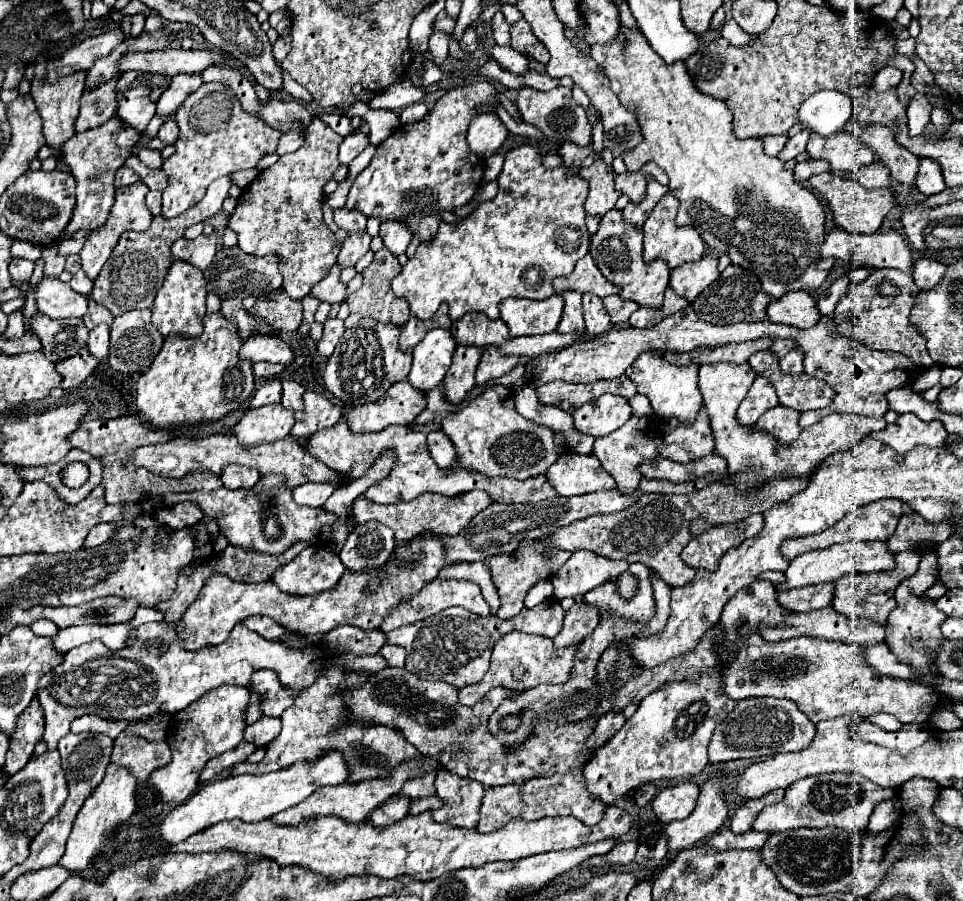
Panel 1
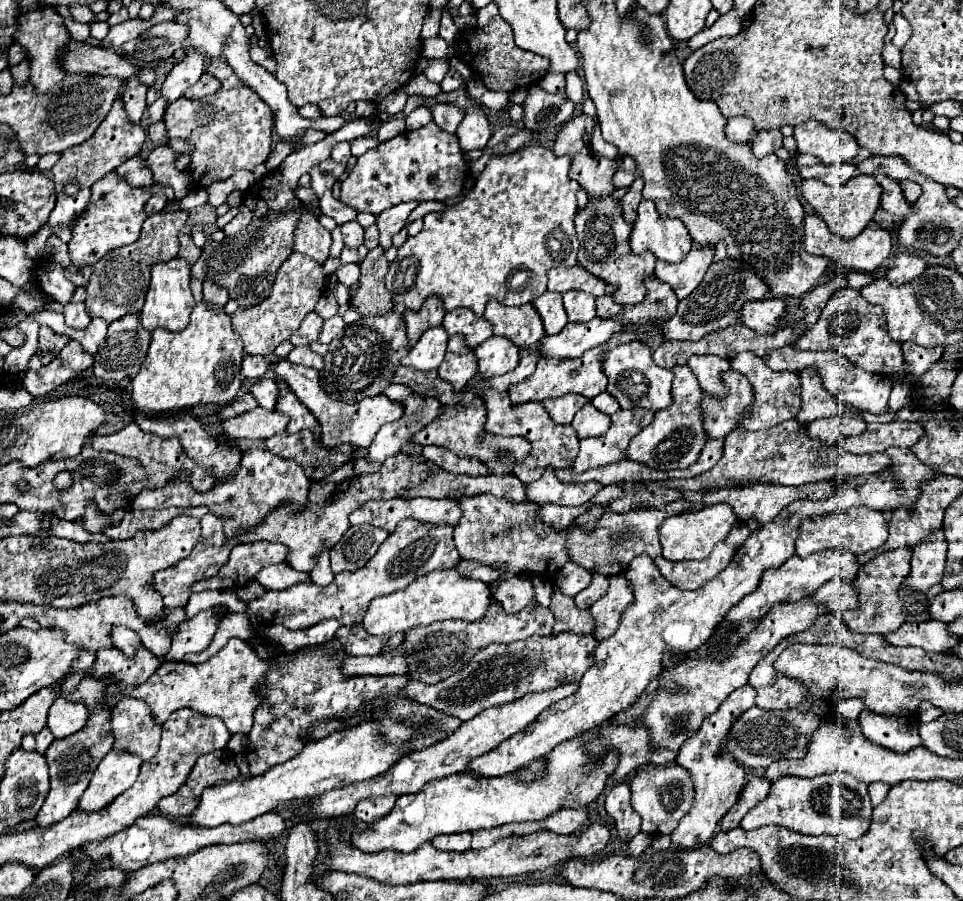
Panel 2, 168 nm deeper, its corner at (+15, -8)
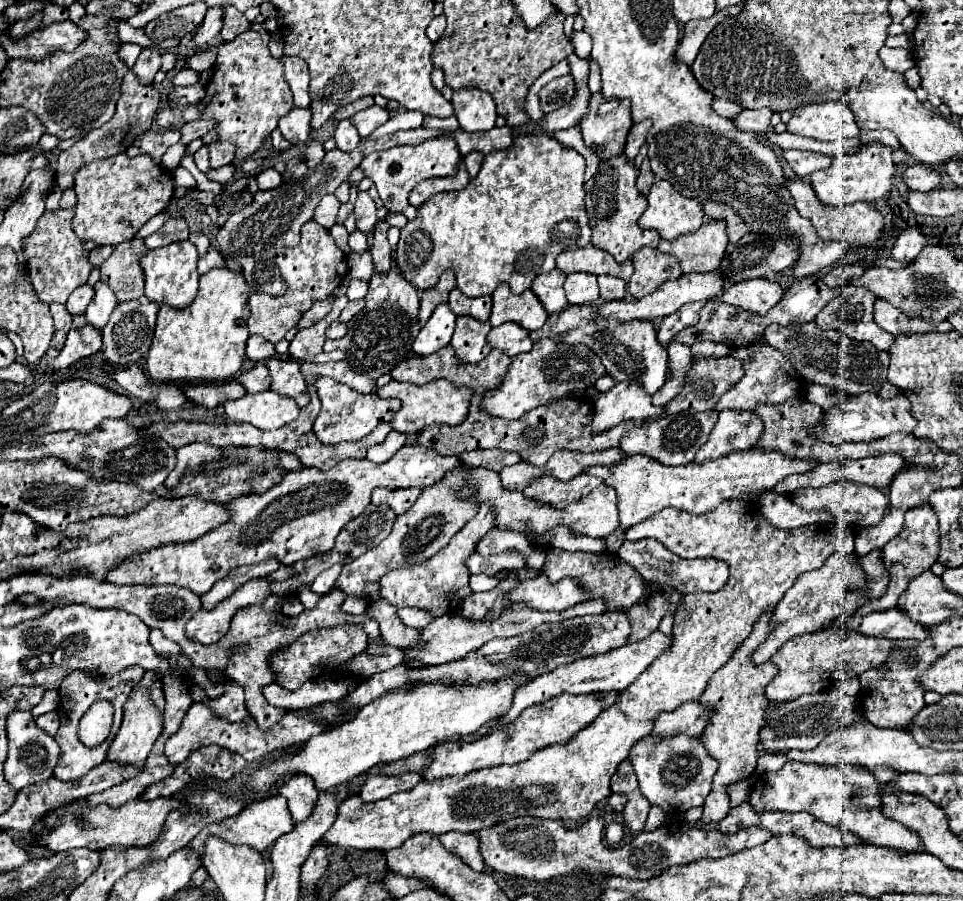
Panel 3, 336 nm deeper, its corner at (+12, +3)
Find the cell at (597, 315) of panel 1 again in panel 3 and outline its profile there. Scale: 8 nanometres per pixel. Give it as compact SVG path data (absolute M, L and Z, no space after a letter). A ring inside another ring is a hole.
M585 272L567 274L565 294L569 304L597 304L599 302L597 276Z

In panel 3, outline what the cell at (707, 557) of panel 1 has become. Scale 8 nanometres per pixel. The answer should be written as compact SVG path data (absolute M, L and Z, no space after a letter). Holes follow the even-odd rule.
M645 538L645 540L637 540L637 542L625 540L617 554L625 562L629 562L647 582L659 582L659 584L671 586L681 594L715 592L715 590L721 590L729 578L729 566L723 560L715 560L715 558L683 560L683 558L675 556L673 552L669 552L661 542L657 542L653 538Z

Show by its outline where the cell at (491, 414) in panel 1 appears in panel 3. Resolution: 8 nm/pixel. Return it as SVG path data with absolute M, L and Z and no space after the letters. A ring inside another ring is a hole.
M433 380L425 386L415 386L415 384L405 384L405 382L389 382L387 386L381 386L377 390L377 396L389 396L389 398L399 398L403 402L401 410L391 418L391 426L397 432L403 434L417 434L429 424L461 424L463 418L467 416L469 400L471 400L471 390L469 388L457 388L447 380Z

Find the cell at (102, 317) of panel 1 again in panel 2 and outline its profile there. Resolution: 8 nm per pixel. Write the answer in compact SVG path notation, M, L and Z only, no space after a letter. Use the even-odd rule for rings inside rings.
M84 303L64 305L64 317L66 317L66 325L72 329L86 329L90 323L90 317L84 309Z

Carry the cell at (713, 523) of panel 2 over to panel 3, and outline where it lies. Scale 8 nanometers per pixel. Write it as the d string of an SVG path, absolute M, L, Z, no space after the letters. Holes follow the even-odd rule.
M727 500L717 510L707 512L703 516L667 508L625 530L625 538L627 540L655 538L681 558L725 560L731 570L729 582L717 592L695 592L695 594L683 596L683 602L679 604L679 610L675 612L675 624L673 624L675 640L671 650L667 650L655 662L651 662L651 666L643 674L639 674L639 678L631 686L619 692L623 694L623 698L619 698L615 706L599 714L599 718L595 718L587 728L583 728L571 742L561 746L547 746L535 752L527 762L521 762L521 764L475 770L467 774L465 778L451 776L451 778L441 778L435 782L421 780L413 790L393 794L391 798L373 802L373 804L361 802L359 796L351 796L339 804L339 816L335 824L327 830L327 834L317 844L355 848L355 850L393 850L417 832L429 832L435 836L451 832L451 830L477 832L481 828L489 828L501 820L509 820L517 816L539 816L539 818L551 818L561 822L581 822L585 816L591 814L591 810L603 798L611 794L609 780L613 772L629 756L633 742L651 734L651 726L655 724L655 718L659 712L673 712L677 706L689 700L699 700L699 694L703 694L703 688L707 688L707 682L711 680L711 676L733 656L739 644L753 632L753 624L759 620L759 616L785 596L785 592L797 580L799 574L821 568L825 558L833 552L845 552L845 554L853 552L853 532L849 528L821 523L809 524L809 526L801 526L793 530L779 530L763 518L759 508L739 500ZM455 800L463 800L461 808L455 806ZM381 822L391 826L393 830L381 830Z

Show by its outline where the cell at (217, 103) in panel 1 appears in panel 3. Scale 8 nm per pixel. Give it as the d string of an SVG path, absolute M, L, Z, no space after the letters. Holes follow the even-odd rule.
M247 30L237 34L231 42L221 42L213 76L207 84L207 96L181 112L185 122L197 118L217 120L219 140L229 140L237 146L235 162L241 162L259 150L263 140L277 128L279 118L293 108L293 94L285 82L283 64L269 54L269 38L271 34L267 30Z

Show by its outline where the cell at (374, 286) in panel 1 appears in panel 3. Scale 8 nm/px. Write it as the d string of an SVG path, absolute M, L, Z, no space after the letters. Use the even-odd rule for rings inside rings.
M383 220L383 222L377 222L375 232L373 232L371 254L373 254L373 266L379 272L387 272L391 268L391 252L393 250L387 242L387 230L389 230L389 224Z

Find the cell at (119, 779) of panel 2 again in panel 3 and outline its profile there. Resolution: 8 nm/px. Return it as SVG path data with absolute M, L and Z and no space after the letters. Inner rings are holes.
M145 672L143 674L143 680L139 682L139 686L135 686L131 690L131 696L129 700L125 702L123 706L123 724L121 724L121 730L117 732L111 748L109 748L109 754L107 754L107 760L111 762L119 762L123 766L127 764L133 764L133 766L143 766L155 740L159 738L159 734L163 732L163 714L159 712L159 708L155 706L155 702L151 702L151 686L159 682L157 674L155 672Z

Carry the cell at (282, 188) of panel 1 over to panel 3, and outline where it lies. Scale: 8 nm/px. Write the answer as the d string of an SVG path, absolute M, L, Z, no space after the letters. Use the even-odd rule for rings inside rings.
M369 106L361 112L357 112L351 120L355 122L361 138L367 138L377 126L385 124L387 120L391 118L391 112L387 108L381 108L381 106Z

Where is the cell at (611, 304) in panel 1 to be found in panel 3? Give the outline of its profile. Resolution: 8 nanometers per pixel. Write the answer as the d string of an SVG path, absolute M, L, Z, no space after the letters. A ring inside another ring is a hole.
M599 276L599 290L601 290L601 300L621 300L625 296L627 282L615 276Z

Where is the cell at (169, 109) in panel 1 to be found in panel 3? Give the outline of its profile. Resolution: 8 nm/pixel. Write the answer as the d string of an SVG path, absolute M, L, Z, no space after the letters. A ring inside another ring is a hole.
M215 6L215 8L209 8L207 10L207 16L205 16L203 24L197 28L197 32L193 36L193 40L195 40L195 44L199 48L207 46L207 42L219 34L223 16L225 16L225 8L221 8L221 6Z

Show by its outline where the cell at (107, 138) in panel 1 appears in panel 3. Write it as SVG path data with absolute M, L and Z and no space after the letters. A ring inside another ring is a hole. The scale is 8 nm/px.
M129 70L123 78L123 84L121 84L121 98L117 102L117 112L115 116L111 118L111 122L103 124L101 128L97 130L91 130L87 134L87 138L79 140L77 144L73 144L69 150L61 152L59 156L59 166L57 166L57 182L61 186L61 190L67 190L73 186L73 178L75 178L75 172L93 162L93 160L99 160L99 158L109 158L113 154L119 154L119 152L125 152L129 148L129 144L145 130L151 128L153 124L153 116L157 114L159 110L159 100L161 100L161 94L159 90L151 84L151 86L143 86L139 82L139 78L135 78L135 74Z

